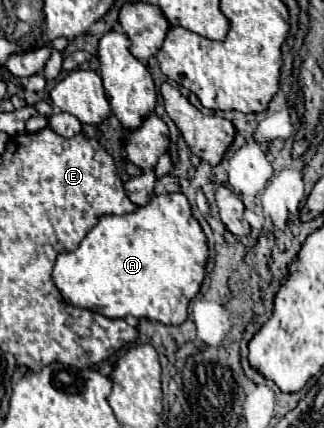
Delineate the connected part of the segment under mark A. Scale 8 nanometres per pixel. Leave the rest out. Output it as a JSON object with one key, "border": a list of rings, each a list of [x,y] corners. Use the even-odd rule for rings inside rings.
{"border":[[[182,193],[154,195],[146,205],[128,215],[104,215],[74,251],[62,251],[56,259],[52,281],[62,299],[78,309],[90,309],[104,317],[148,317],[164,325],[182,325],[188,319],[188,303],[200,291],[208,261],[206,237],[192,217]]]}

